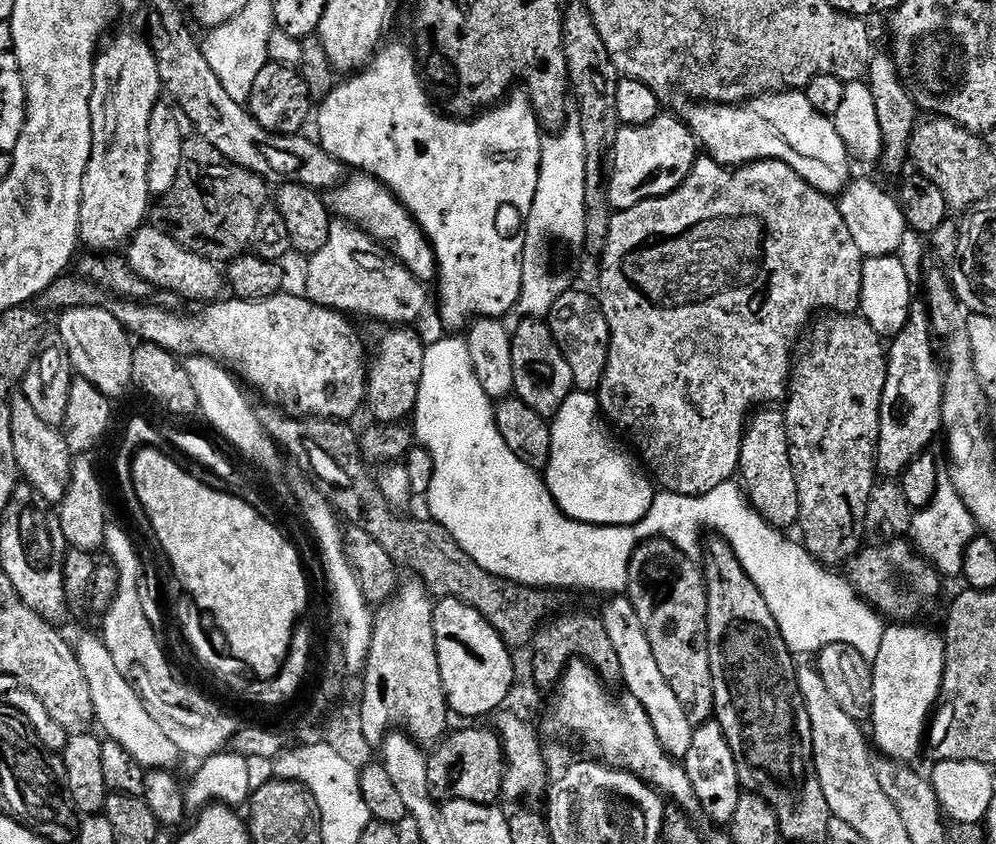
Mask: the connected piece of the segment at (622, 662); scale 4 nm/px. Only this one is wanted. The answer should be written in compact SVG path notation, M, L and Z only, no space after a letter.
M616 596L611 600L613 601L604 612L602 611L600 617L603 625L606 626L606 634L609 635L610 642L617 651L621 681L626 684L627 693L642 703L663 749L673 759L682 760L690 750L694 725L686 718L686 712L682 709L681 702L675 697L674 690L663 677L633 604L624 596Z

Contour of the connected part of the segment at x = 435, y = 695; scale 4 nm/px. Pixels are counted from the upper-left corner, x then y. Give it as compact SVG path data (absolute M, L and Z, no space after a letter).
M419 578L399 581L396 591L375 609L376 625L370 642L368 663L362 669L364 689L359 693L360 713L358 719L362 733L373 746L383 745L388 733L399 726L421 746L435 746L448 735L450 709L446 690L442 686L442 670L438 670L438 654L434 642L432 621L433 597Z

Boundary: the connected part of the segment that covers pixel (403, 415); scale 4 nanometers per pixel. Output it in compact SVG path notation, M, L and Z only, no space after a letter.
M392 326L376 344L376 357L368 364L366 385L366 412L377 424L399 424L407 421L416 411L418 390L422 382L422 362L425 341L420 341L412 326Z

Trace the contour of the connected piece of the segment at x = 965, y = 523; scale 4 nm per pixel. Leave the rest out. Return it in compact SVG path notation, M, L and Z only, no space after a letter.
M944 478L940 489L934 494L930 506L913 511L910 540L917 552L936 567L941 577L964 575L964 555L972 539L978 534L975 518L970 514L966 502L952 488L952 481Z

